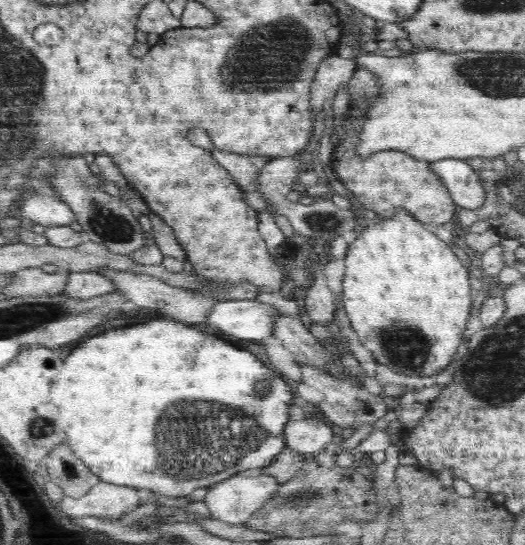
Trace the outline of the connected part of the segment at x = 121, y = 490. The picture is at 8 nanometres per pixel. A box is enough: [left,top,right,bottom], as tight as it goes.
[61,481,138,518]

